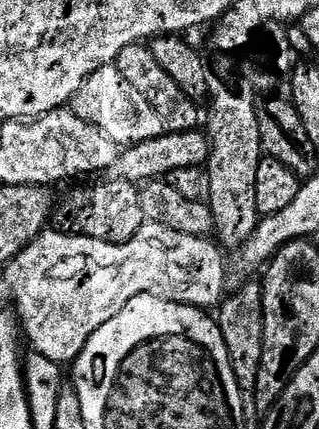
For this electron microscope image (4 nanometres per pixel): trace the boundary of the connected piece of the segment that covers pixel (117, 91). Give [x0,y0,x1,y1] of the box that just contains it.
[71,64,167,144]

